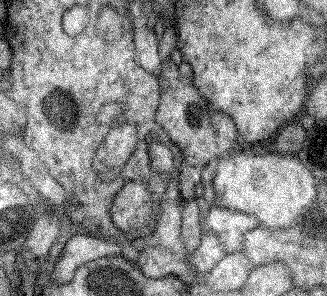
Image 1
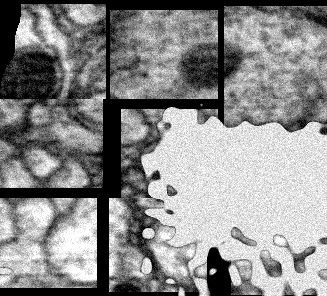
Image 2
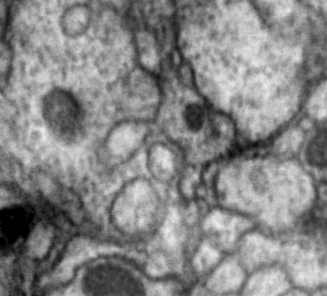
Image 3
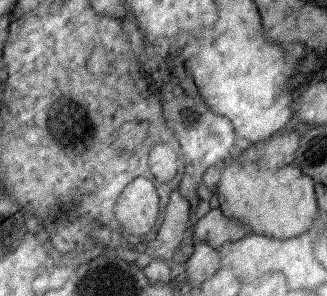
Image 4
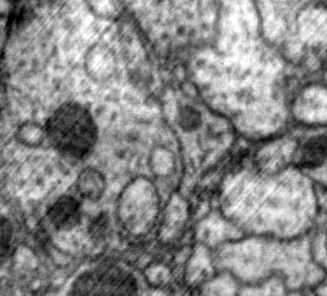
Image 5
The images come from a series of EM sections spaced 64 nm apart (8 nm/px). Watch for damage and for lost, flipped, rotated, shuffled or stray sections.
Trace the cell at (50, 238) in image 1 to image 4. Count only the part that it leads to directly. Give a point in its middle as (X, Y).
(31, 255)

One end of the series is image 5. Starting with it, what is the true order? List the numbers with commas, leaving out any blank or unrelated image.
5, 4, 2, 3, 1

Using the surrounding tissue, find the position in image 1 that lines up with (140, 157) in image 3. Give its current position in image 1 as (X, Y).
(140, 157)

